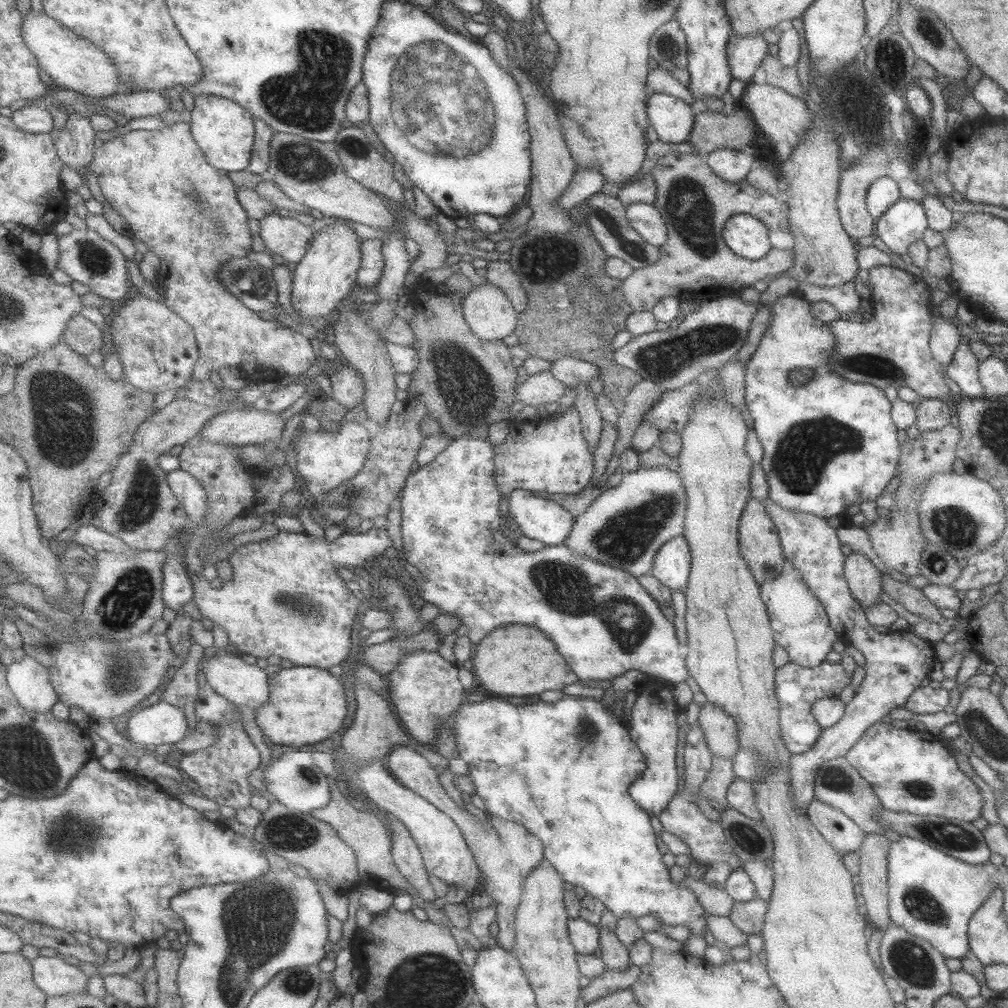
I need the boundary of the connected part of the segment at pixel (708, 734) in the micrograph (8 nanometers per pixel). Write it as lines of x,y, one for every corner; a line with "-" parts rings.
707,702
701,707
697,723
703,730
708,749
712,751
713,757
733,760
740,749
734,719
719,706

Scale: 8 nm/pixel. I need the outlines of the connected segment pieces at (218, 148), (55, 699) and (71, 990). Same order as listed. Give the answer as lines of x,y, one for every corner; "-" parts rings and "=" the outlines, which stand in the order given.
200,96
197,98
197,107
192,111
192,128
196,141
211,160
212,166
223,172
248,171
255,156
256,126
257,118
250,110
223,96
=
32,656
9,665
9,684
19,701
31,711
49,713
61,701
49,668
=
39,956
33,960
35,981
49,996
81,993
88,988
88,974
61,957

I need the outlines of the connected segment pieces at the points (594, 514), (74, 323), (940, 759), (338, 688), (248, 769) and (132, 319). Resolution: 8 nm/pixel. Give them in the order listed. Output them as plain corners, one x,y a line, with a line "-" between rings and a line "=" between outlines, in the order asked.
668,467
625,472
617,486
602,491
588,512
577,517
576,526
565,544
585,552
594,562
621,568
636,577
648,575
660,547
684,533
689,500
683,486
681,476
=
78,314
72,317
69,327
65,330
65,342
76,352
88,356
100,352
104,346
104,332
95,320
=
878,721
856,741
845,759
872,785
881,806
888,810
973,822
981,816
982,795
974,781
959,769
947,747
930,731
898,729
=
313,666
282,668
271,676
272,696
256,710
256,720
270,744
306,746
334,736
348,718
348,696
343,678
=
218,723
219,737
213,746
196,750
181,757
181,772
186,773
199,784
199,788
207,796
222,806
231,806
237,810
253,804
253,786
249,781
252,771
262,766
262,752
254,744
242,723
=
142,292
120,303
114,313
111,334
124,362
127,382
152,394
183,389
194,382
202,352
195,328
180,313

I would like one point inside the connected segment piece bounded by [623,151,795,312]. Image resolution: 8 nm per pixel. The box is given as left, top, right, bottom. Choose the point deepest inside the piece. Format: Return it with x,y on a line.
695,204

